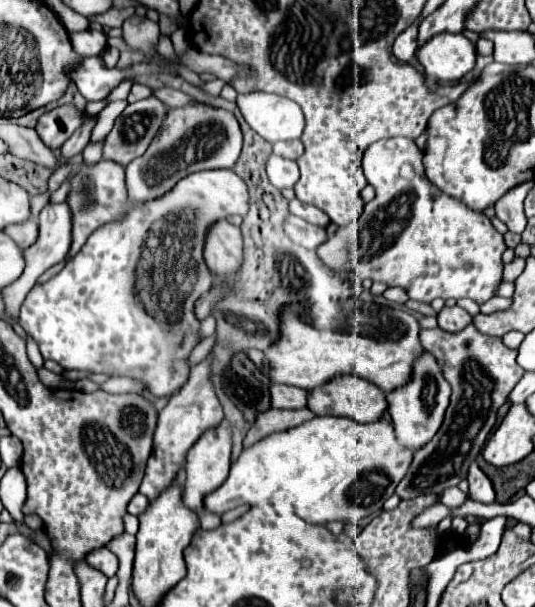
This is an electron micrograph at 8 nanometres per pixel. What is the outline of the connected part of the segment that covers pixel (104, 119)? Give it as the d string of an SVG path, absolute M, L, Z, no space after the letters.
M126 100L120 102L110 102L100 114L98 114L98 122L92 130L92 138L90 142L102 142L106 138L106 134L112 130L114 120L120 116L120 112L126 108Z

